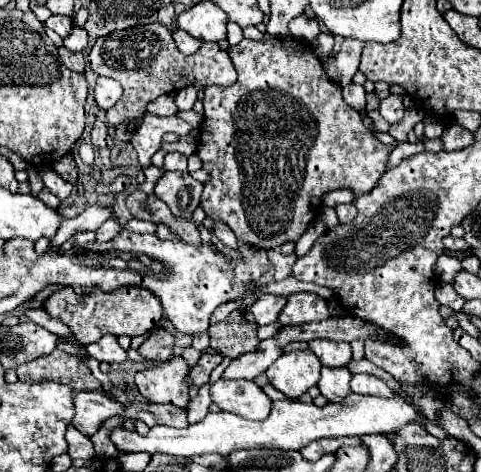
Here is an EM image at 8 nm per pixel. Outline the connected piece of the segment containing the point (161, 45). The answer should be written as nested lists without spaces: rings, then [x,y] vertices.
[[[162,23],[136,25],[98,37],[88,55],[88,61],[96,75],[110,77],[124,89],[120,101],[106,111],[106,119],[114,127],[124,121],[140,123],[146,103],[164,93],[174,93],[190,85],[232,85],[236,81],[236,69],[230,61],[230,55],[228,51],[220,49],[218,43],[204,43],[198,53],[188,57],[176,49],[170,31]]]

